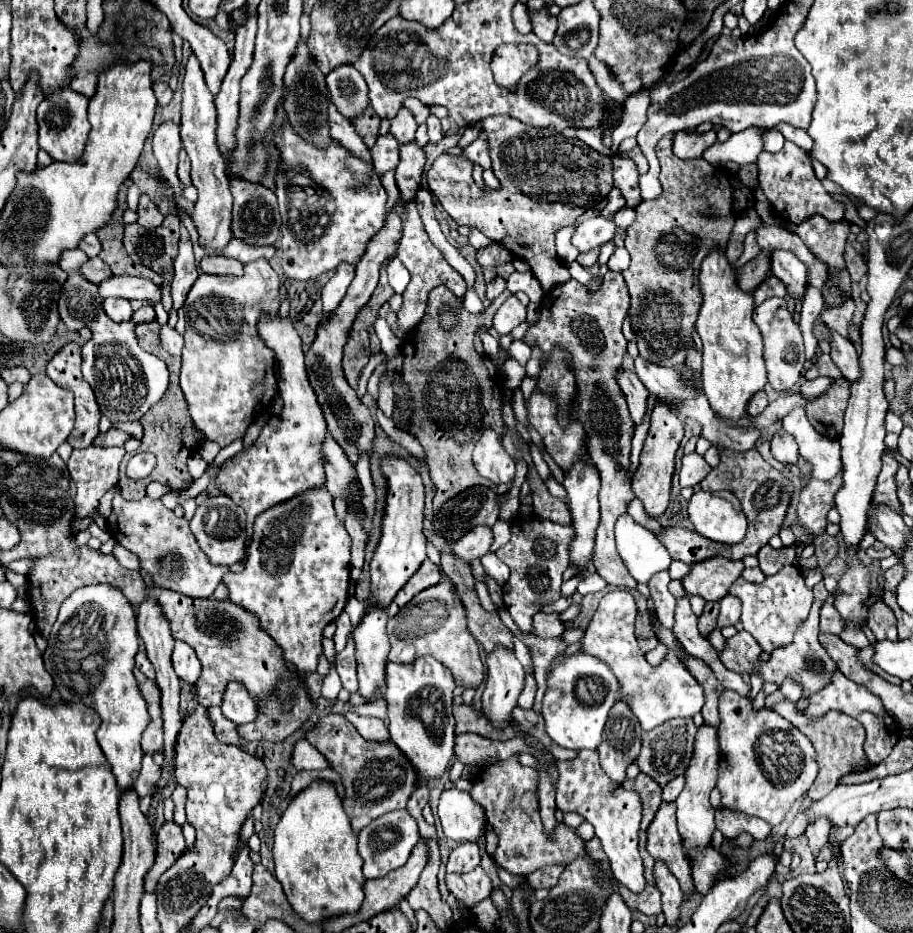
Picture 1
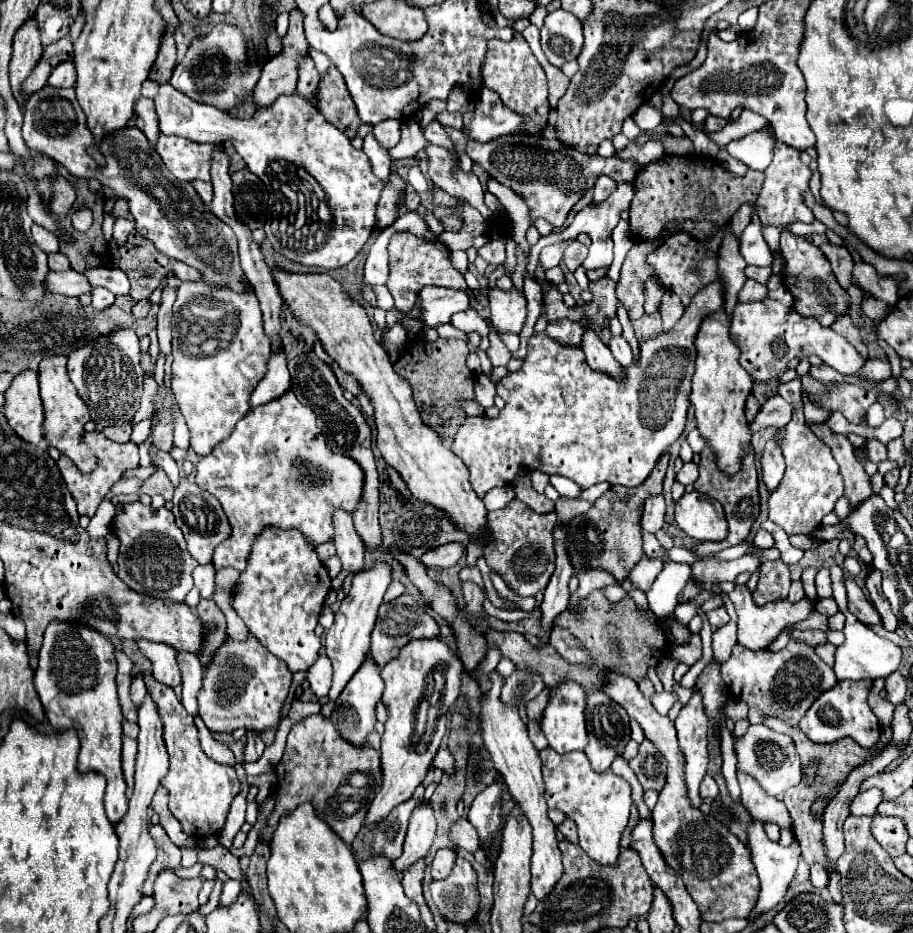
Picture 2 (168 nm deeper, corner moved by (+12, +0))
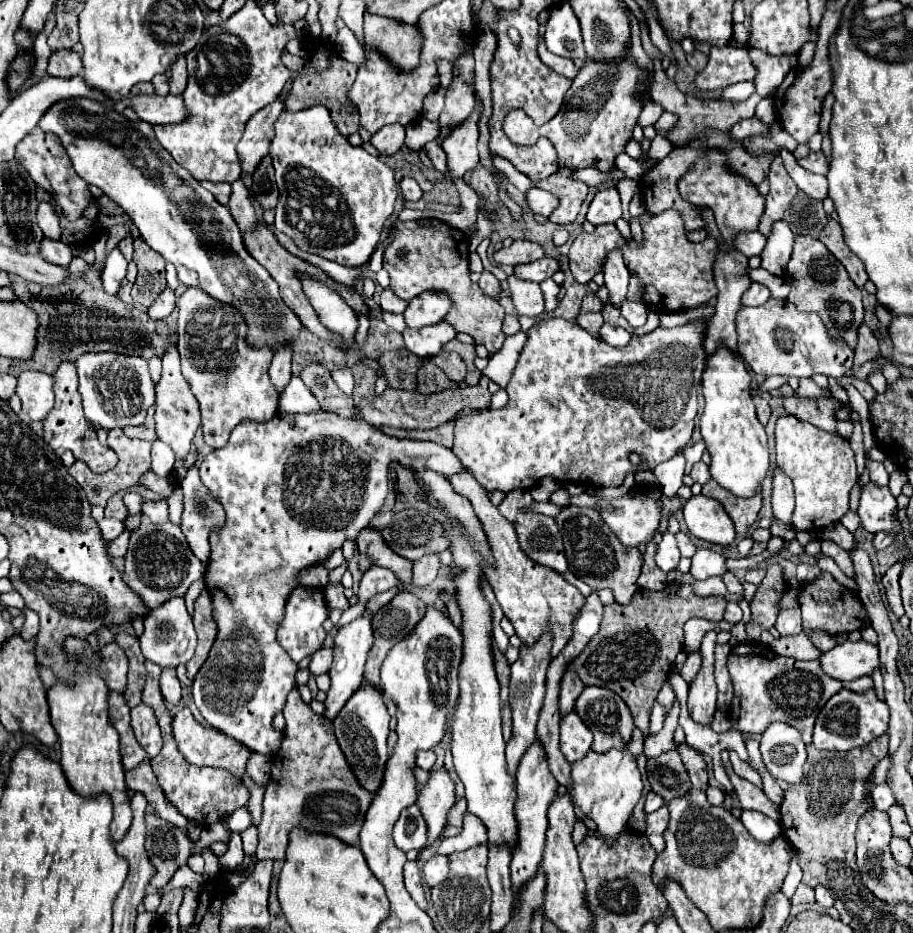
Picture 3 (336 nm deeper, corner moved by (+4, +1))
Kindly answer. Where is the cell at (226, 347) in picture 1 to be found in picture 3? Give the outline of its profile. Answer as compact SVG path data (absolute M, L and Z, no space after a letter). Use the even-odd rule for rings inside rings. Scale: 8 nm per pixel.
M187 288L177 300L179 312L179 354L183 376L191 386L191 392L199 400L203 418L203 440L211 448L223 448L235 424L241 420L269 420L277 414L277 390L269 380L267 368L271 364L273 352L269 346L253 348L247 344L247 322L245 316L231 304L215 300L199 288Z

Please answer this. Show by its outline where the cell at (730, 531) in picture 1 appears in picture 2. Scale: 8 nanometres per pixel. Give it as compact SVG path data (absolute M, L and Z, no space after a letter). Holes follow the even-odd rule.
M685 493L675 505L675 521L679 529L695 541L723 541L727 537L727 521L723 507L717 507L701 493Z

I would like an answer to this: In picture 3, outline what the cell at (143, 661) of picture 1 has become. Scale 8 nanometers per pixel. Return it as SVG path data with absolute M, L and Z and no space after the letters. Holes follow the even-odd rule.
M145 702L135 706L131 710L131 724L133 724L135 736L137 736L139 744L145 748L147 756L155 758L163 746L163 738L161 738L161 730L159 730L153 708Z

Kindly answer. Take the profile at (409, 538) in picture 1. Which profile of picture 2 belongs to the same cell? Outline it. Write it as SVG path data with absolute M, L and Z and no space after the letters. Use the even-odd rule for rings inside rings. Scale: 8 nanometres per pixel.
M377 563L373 569L365 569L353 577L353 587L345 599L341 601L341 609L335 615L333 627L327 631L325 637L325 651L333 663L333 685L329 691L329 699L335 701L349 679L355 675L359 665L363 665L369 645L371 645L371 631L375 627L377 609L383 603L383 593L391 583L391 567L385 563Z

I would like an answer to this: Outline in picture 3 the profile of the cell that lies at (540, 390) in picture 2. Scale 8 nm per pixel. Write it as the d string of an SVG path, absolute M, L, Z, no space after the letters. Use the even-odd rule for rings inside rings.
M549 318L543 320L535 326L531 326L527 330L529 338L523 346L523 352L519 356L519 362L513 370L513 376L507 384L507 394L509 394L509 404L501 410L481 410L481 412L471 412L465 416L459 416L455 420L455 442L453 442L453 454L467 466L469 472L473 472L473 476L479 480L479 484L485 490L501 490L501 492L511 492L517 488L531 488L535 484L535 480L545 478L545 476L553 476L555 480L561 482L585 482L585 484L595 484L595 486L621 486L627 474L637 474L639 470L655 470L657 464L673 458L681 448L687 446L687 442L691 440L693 434L693 426L695 426L695 416L697 416L697 394L699 394L699 384L701 384L701 374L705 370L705 360L707 360L707 352L703 346L703 338L707 332L707 322L705 320L695 320L689 322L685 326L677 326L677 328L657 328L645 336L633 336L631 344L627 344L627 348L611 348L609 344L595 340L593 336L587 336L587 332L583 332L583 328L579 328L577 322L571 320L563 320L563 318ZM629 454L639 454L643 460L643 466L635 466L629 462Z

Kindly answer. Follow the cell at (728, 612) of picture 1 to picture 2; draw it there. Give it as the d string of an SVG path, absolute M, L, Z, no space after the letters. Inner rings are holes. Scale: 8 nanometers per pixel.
M719 607L719 609L709 611L709 613L707 613L707 619L709 619L709 623L711 623L713 627L717 627L717 629L729 623L729 615L727 615L725 607Z

